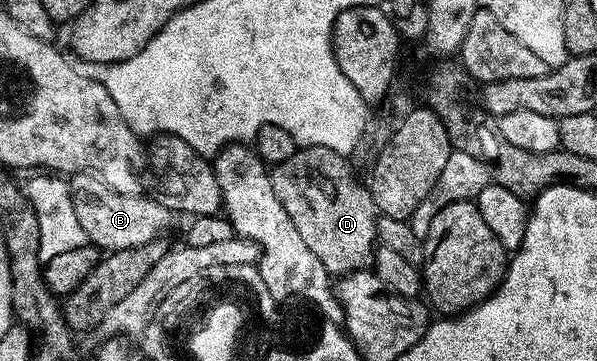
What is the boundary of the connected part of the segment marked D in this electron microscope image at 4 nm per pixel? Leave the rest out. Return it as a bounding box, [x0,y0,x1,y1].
[269,147,379,277]

